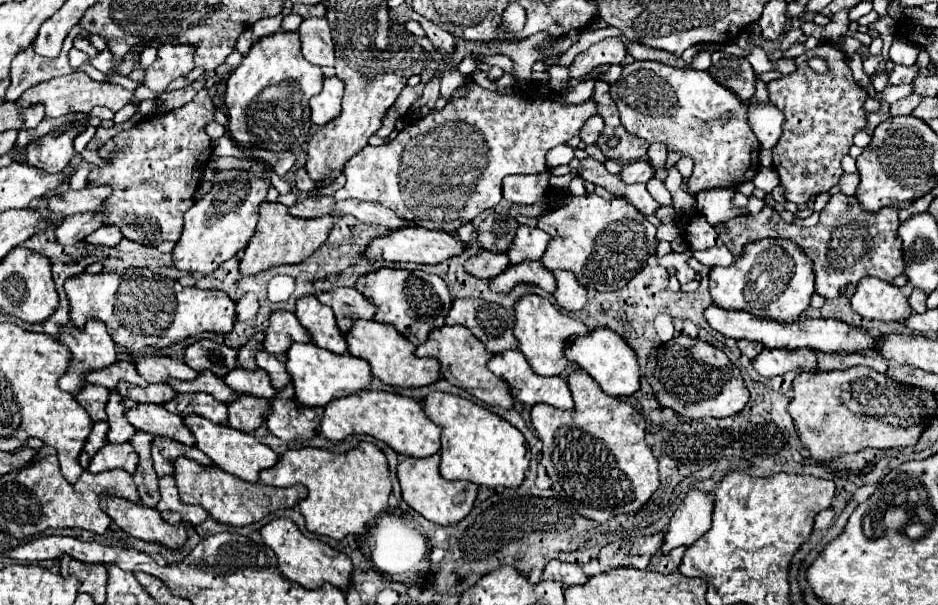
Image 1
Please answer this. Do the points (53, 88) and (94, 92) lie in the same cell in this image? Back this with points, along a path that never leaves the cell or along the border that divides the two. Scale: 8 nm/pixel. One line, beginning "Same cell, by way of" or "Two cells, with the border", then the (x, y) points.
Same cell, by way of (67, 91)

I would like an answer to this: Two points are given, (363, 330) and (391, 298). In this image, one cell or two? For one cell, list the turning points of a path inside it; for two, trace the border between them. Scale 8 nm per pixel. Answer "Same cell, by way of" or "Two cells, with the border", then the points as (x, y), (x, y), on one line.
Two cells, with the border (374, 318), (376, 321), (393, 325), (396, 331), (402, 337), (405, 337), (405, 340), (416, 346)

